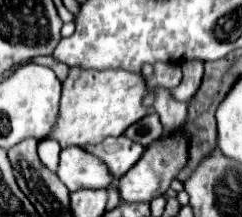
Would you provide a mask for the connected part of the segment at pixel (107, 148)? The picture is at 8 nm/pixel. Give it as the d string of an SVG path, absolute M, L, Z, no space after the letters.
M123 134L117 138L107 138L97 146L85 146L85 150L97 154L97 158L101 158L109 166L109 170L113 170L115 178L121 178L143 156L145 146L131 142Z

